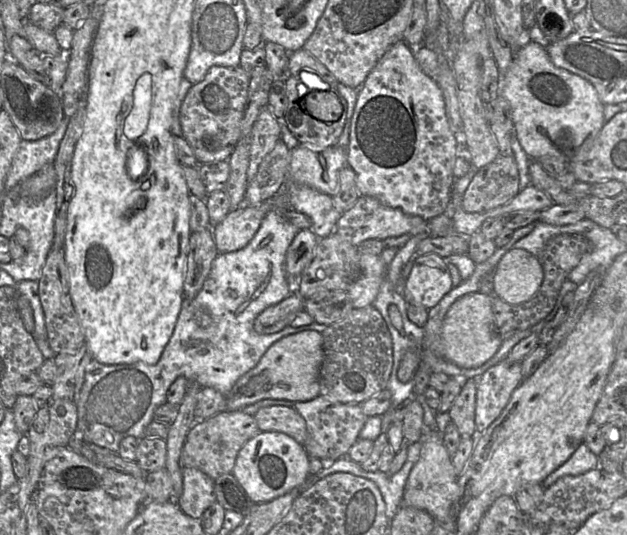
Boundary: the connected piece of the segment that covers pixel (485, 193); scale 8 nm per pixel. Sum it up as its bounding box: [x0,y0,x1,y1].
[460,155,521,213]

